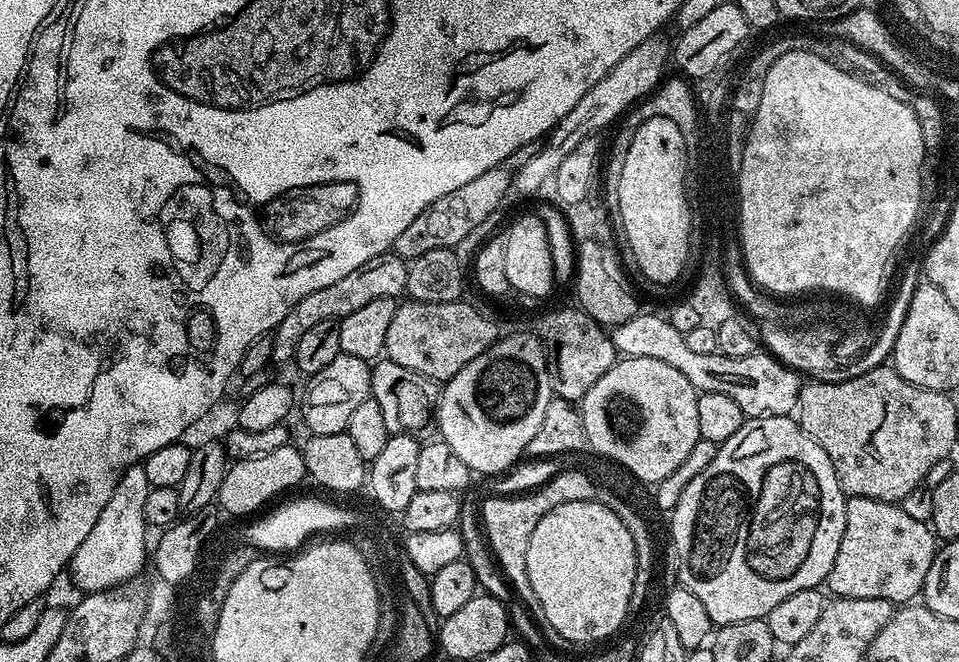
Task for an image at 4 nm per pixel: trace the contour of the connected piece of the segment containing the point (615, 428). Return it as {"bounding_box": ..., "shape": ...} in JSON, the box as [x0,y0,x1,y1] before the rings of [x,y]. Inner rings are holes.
{"bounding_box":[578,358,698,486],"shape":[[[658,358],[617,359],[616,365],[578,402],[588,448],[597,457],[622,465],[647,486],[670,474],[698,442],[698,393],[684,375]]]}

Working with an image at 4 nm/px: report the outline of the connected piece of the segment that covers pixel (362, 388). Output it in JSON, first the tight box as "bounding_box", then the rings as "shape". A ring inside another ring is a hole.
{"bounding_box":[298,351,372,436],"shape":[[[340,351],[334,362],[311,373],[309,380],[312,381],[304,392],[304,405],[298,408],[298,416],[300,412],[305,426],[309,428],[307,431],[314,436],[347,432],[350,413],[372,395],[372,364],[362,358],[354,358],[354,354]]]}

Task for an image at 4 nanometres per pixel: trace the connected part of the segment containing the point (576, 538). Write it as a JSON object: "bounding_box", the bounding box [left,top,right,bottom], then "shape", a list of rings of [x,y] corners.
{"bounding_box":[526,499,636,640],"shape":[[[599,499],[590,501],[565,502],[550,510],[538,526],[534,526],[534,532],[530,537],[530,546],[526,546],[526,574],[530,578],[530,586],[534,586],[534,594],[540,603],[539,611],[544,612],[543,623],[553,628],[564,640],[604,640],[611,632],[616,632],[624,624],[628,612],[632,608],[632,591],[636,581],[636,551],[634,550],[634,538],[630,538],[630,530],[622,526],[622,518],[610,510],[607,503]]]}

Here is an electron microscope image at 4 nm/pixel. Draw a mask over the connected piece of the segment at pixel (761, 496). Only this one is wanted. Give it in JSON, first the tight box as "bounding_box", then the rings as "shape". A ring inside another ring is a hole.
{"bounding_box":[670,415,846,626],"shape":[[[791,415],[786,416],[753,416],[745,419],[744,425],[725,444],[719,445],[714,454],[714,462],[682,490],[682,498],[678,498],[678,506],[670,513],[672,520],[672,544],[676,547],[676,560],[680,563],[679,583],[690,594],[695,594],[702,601],[706,614],[710,614],[713,625],[719,626],[730,622],[746,622],[747,620],[763,620],[778,606],[790,598],[790,594],[798,594],[798,590],[820,588],[825,583],[834,566],[834,558],[838,558],[838,546],[842,546],[842,534],[846,530],[846,497],[840,488],[838,474],[834,474],[834,466],[830,458],[826,458],[826,450],[814,442],[801,430],[799,423]]]}

